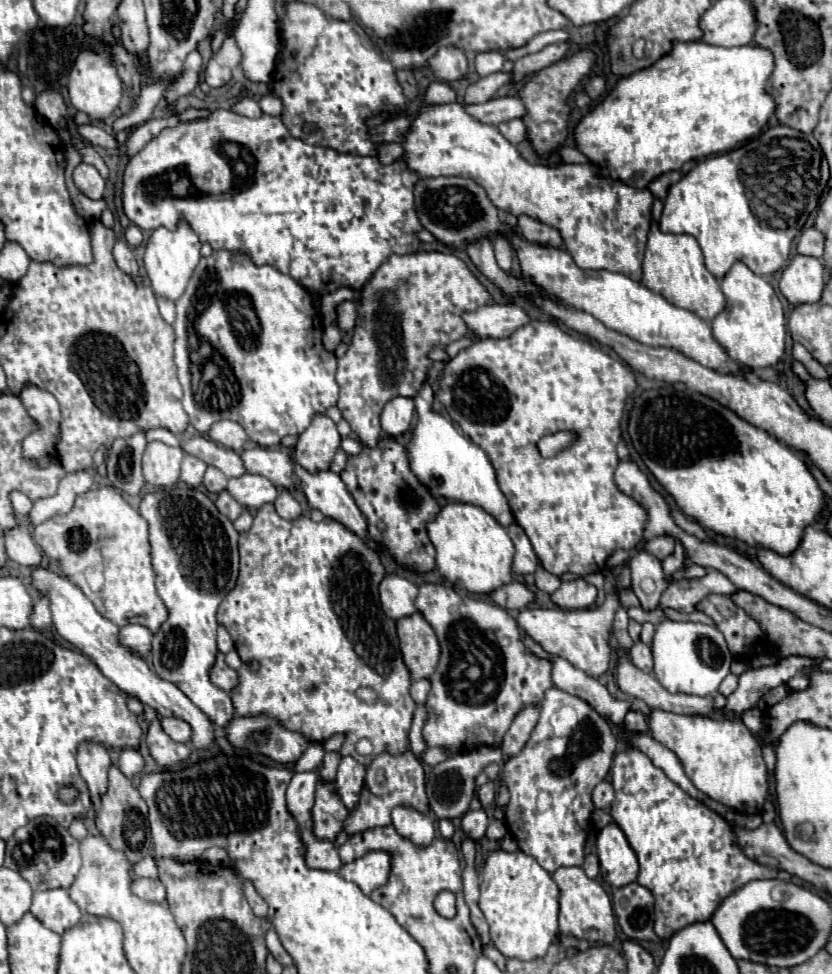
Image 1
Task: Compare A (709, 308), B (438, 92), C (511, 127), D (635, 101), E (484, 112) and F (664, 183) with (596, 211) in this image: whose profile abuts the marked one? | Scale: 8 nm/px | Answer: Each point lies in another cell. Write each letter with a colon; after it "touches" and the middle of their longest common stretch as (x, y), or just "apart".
A: touches (644, 250)
B: touches (442, 103)
C: touches (505, 137)
D: touches (614, 179)
E: touches (477, 119)
F: touches (651, 192)

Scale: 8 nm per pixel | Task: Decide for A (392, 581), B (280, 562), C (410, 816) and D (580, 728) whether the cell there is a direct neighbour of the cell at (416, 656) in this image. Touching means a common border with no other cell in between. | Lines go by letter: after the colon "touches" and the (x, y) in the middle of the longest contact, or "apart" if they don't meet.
A: touches (406, 615)
B: touches (401, 654)
C: apart
D: apart

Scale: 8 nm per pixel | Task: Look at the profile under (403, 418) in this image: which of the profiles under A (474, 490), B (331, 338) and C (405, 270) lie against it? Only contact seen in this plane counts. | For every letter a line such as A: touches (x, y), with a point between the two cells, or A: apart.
A: touches (412, 424)
B: apart
C: touches (383, 408)

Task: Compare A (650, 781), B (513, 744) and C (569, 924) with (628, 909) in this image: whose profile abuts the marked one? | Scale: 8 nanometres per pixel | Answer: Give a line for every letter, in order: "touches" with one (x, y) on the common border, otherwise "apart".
A: touches (653, 909)
B: apart
C: touches (612, 907)

